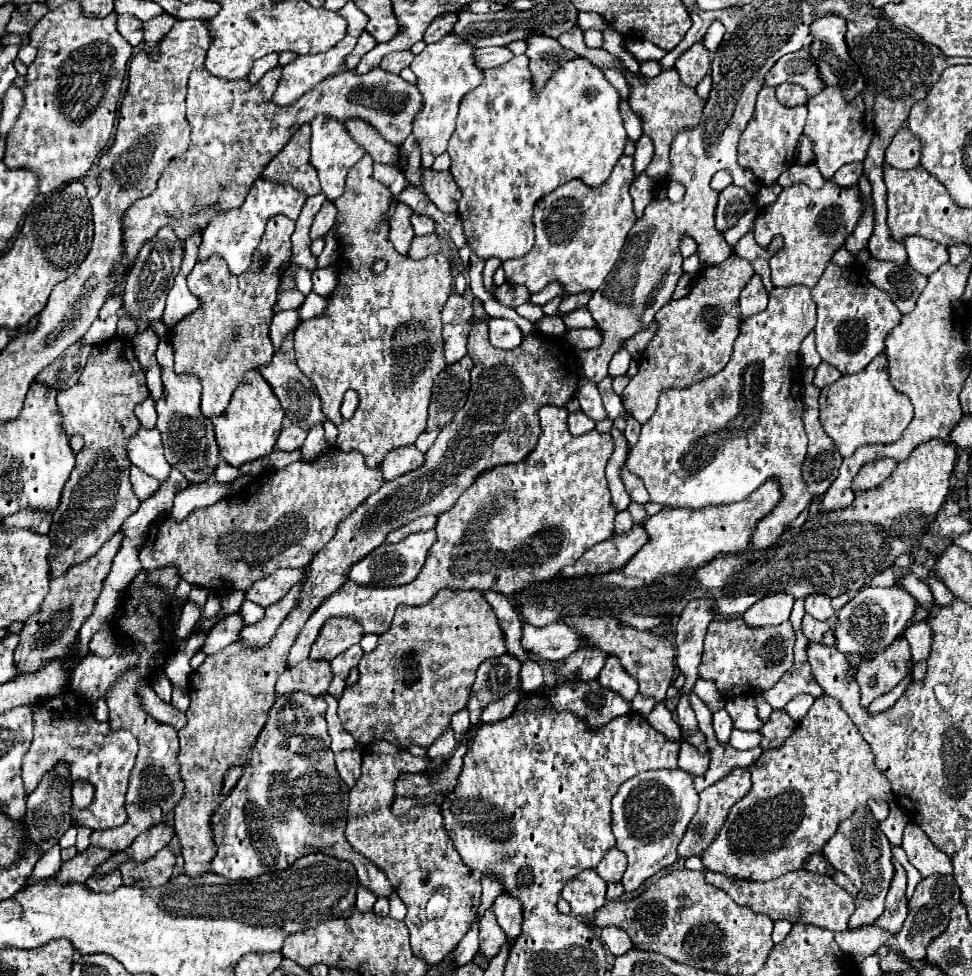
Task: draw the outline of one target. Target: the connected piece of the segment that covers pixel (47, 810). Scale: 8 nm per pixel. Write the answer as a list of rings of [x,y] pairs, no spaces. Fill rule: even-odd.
[[[59,763],[51,775],[43,775],[39,787],[31,795],[27,795],[27,811],[25,811],[25,825],[29,829],[31,841],[41,849],[47,851],[57,845],[59,837],[71,827],[71,779],[67,779],[69,767],[67,763]]]

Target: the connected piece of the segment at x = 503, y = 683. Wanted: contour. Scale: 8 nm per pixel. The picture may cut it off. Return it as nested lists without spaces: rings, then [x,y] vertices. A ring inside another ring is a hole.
[[[499,655],[495,659],[485,659],[479,665],[471,695],[467,701],[467,711],[471,715],[471,725],[479,727],[481,711],[487,703],[501,699],[509,689],[519,687],[519,659],[513,655]]]

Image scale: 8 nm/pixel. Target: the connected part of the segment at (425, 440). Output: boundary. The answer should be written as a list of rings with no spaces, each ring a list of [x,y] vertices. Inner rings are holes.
[[[435,429],[435,431],[425,431],[423,435],[419,435],[419,439],[415,441],[415,447],[419,449],[419,451],[427,451],[431,445],[433,445],[433,441],[435,441],[435,437],[439,435],[439,431]]]

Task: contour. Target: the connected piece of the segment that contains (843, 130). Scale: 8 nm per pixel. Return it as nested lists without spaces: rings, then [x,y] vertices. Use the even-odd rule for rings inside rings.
[[[827,87],[819,91],[807,103],[809,117],[805,125],[805,135],[813,141],[815,165],[819,167],[823,177],[831,177],[841,165],[863,161],[869,141],[873,137],[873,95],[863,91],[851,105],[843,101],[841,91],[835,87]]]

